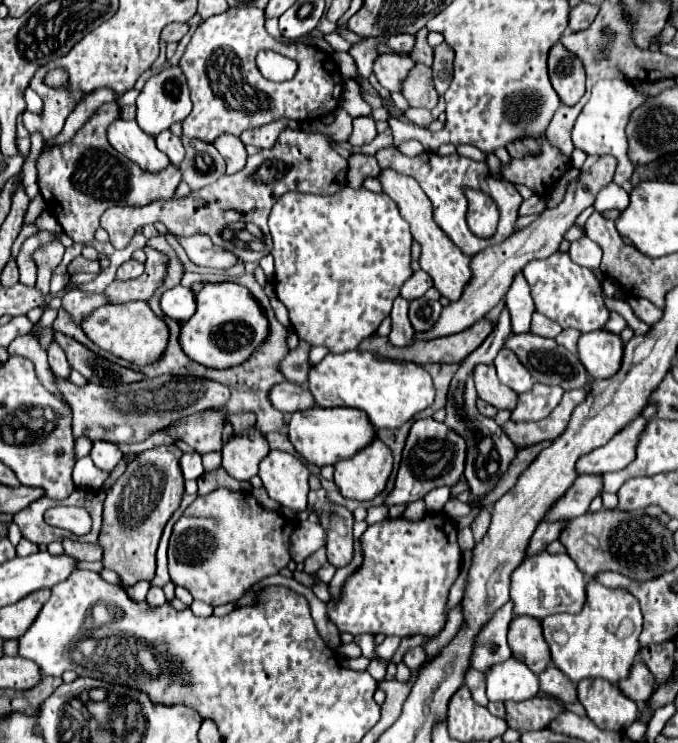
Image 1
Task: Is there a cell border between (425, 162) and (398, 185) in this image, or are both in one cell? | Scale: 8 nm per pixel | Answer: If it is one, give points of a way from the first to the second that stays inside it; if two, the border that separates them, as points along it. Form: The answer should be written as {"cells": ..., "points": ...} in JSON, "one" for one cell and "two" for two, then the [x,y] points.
{"cells":"two","points":[[382,171],[391,169],[399,174],[414,178],[418,182],[418,187],[421,187],[422,191],[431,200],[433,220],[437,224]]}

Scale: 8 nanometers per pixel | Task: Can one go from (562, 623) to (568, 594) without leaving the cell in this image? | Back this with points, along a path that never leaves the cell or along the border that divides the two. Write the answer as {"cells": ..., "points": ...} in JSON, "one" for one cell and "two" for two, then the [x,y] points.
{"cells":"two","points":[[541,621],[550,615],[557,615],[560,613],[576,614],[577,612],[580,612],[585,605],[585,590],[588,582],[588,577]]}

